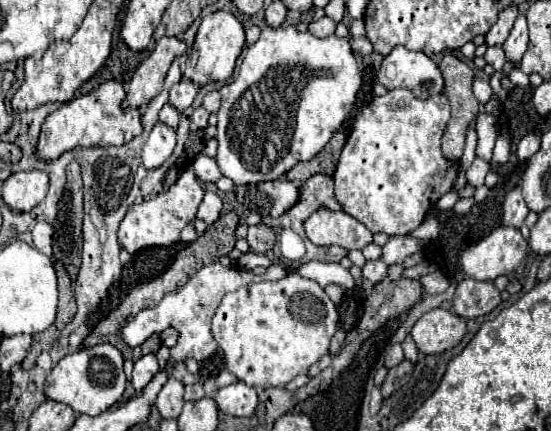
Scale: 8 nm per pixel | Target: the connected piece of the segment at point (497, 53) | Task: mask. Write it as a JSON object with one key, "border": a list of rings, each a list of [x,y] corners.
{"border":[[[499,45],[487,49],[487,53],[485,53],[485,61],[491,63],[491,65],[495,67],[495,73],[497,73],[497,75],[503,75],[501,69],[503,69],[503,63],[505,63],[505,53],[503,53],[503,49],[501,49]]]}

